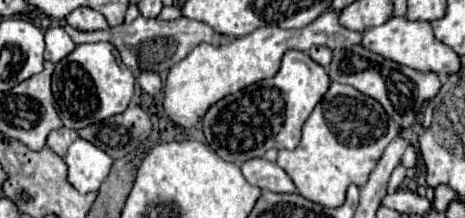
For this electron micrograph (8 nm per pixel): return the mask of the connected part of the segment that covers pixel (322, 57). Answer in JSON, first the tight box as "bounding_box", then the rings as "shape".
{"bounding_box":[309,46,331,68],"shape":[[[313,46],[313,48],[309,50],[309,56],[311,56],[319,66],[323,66],[323,68],[327,68],[327,66],[331,64],[331,50],[325,48],[325,46]]]}

